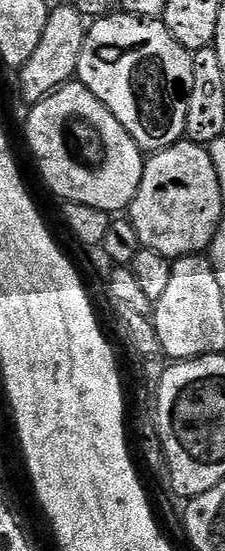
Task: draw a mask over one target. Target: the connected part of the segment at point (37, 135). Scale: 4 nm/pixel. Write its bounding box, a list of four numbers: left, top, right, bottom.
[27,82,145,214]

